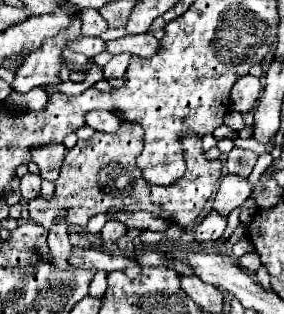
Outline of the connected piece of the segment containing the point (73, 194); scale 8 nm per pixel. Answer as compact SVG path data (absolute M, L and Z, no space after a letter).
M122 122L118 132L94 132L88 140L78 140L78 144L68 150L62 172L56 180L54 196L44 200L36 196L28 202L30 220L40 224L46 230L60 220L60 212L64 212L64 220L68 226L86 226L94 214L102 214L106 210L124 210L124 212L150 212L156 218L174 222L184 230L192 230L196 218L204 210L210 194L214 192L214 184L220 178L220 160L208 160L200 146L198 136L186 136L182 140L182 150L186 158L184 176L172 186L154 186L142 178L142 170L136 166L136 156L142 152L142 128L138 124Z

